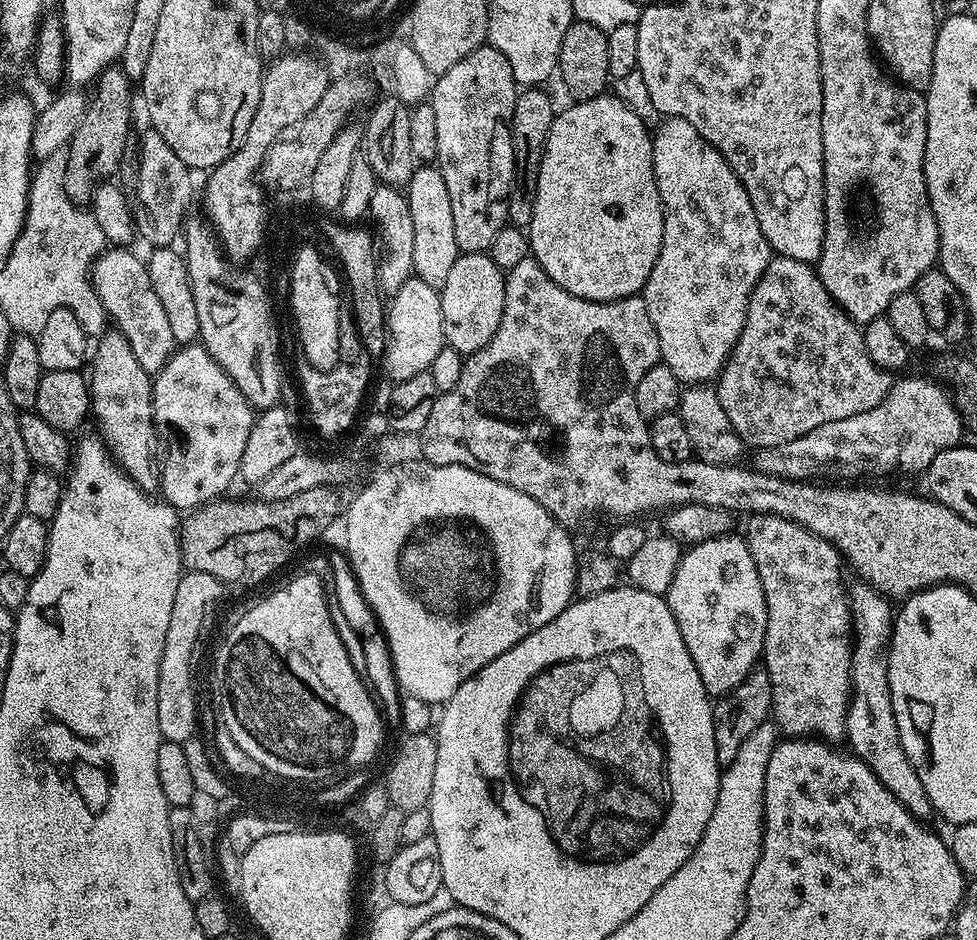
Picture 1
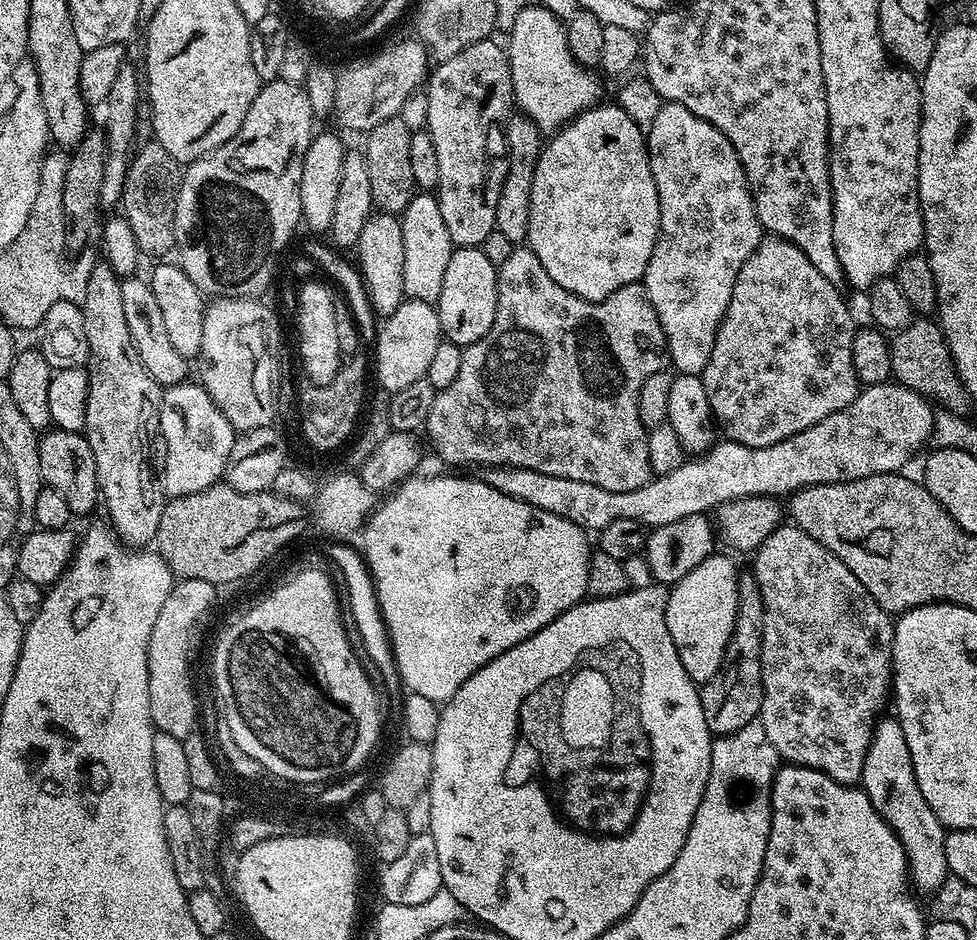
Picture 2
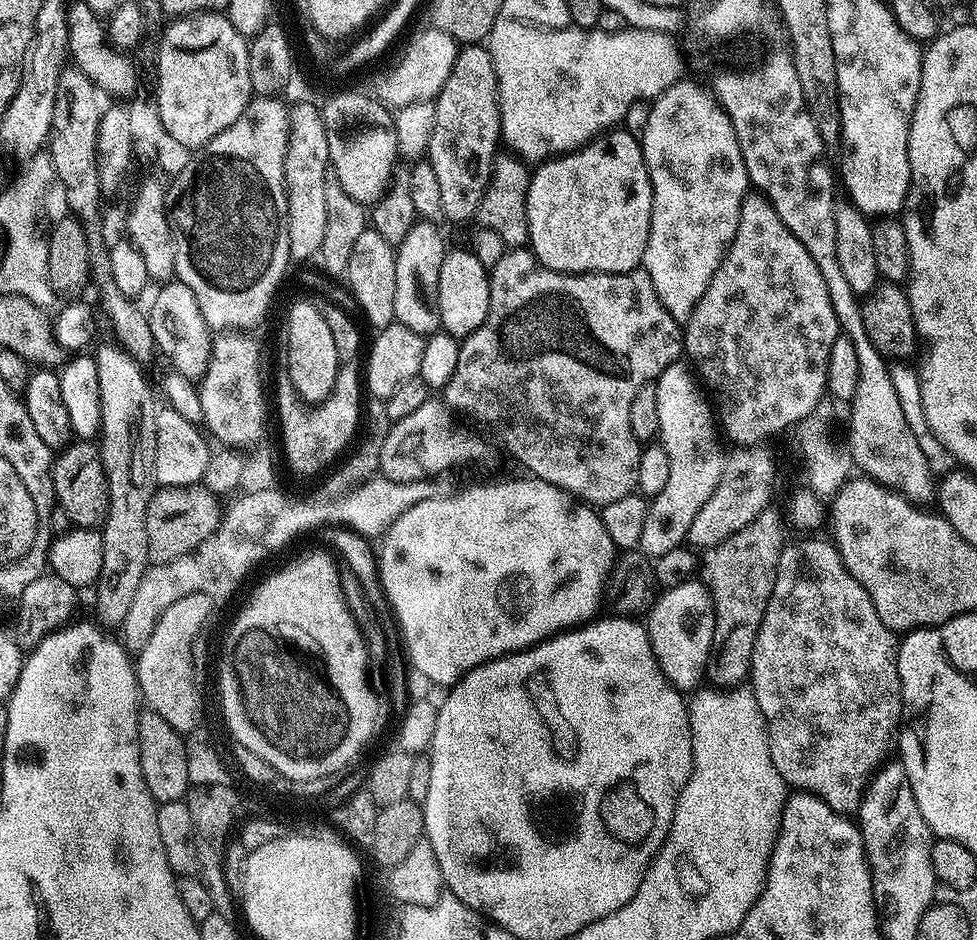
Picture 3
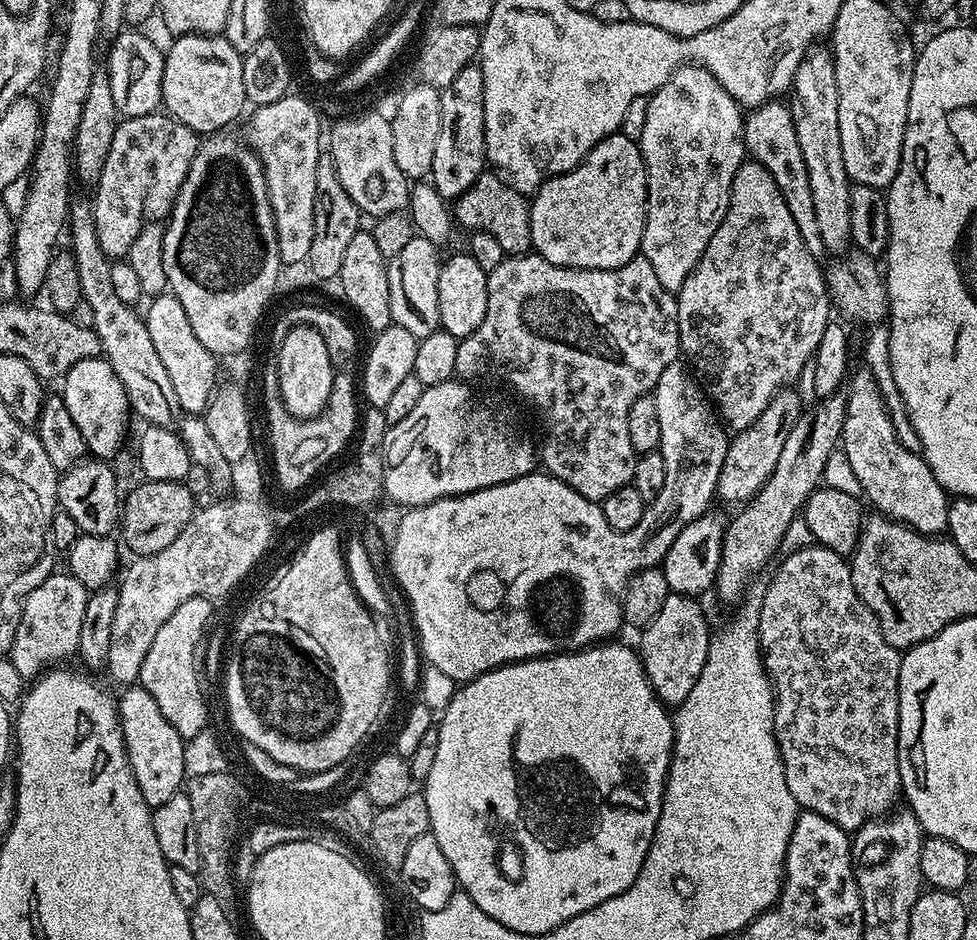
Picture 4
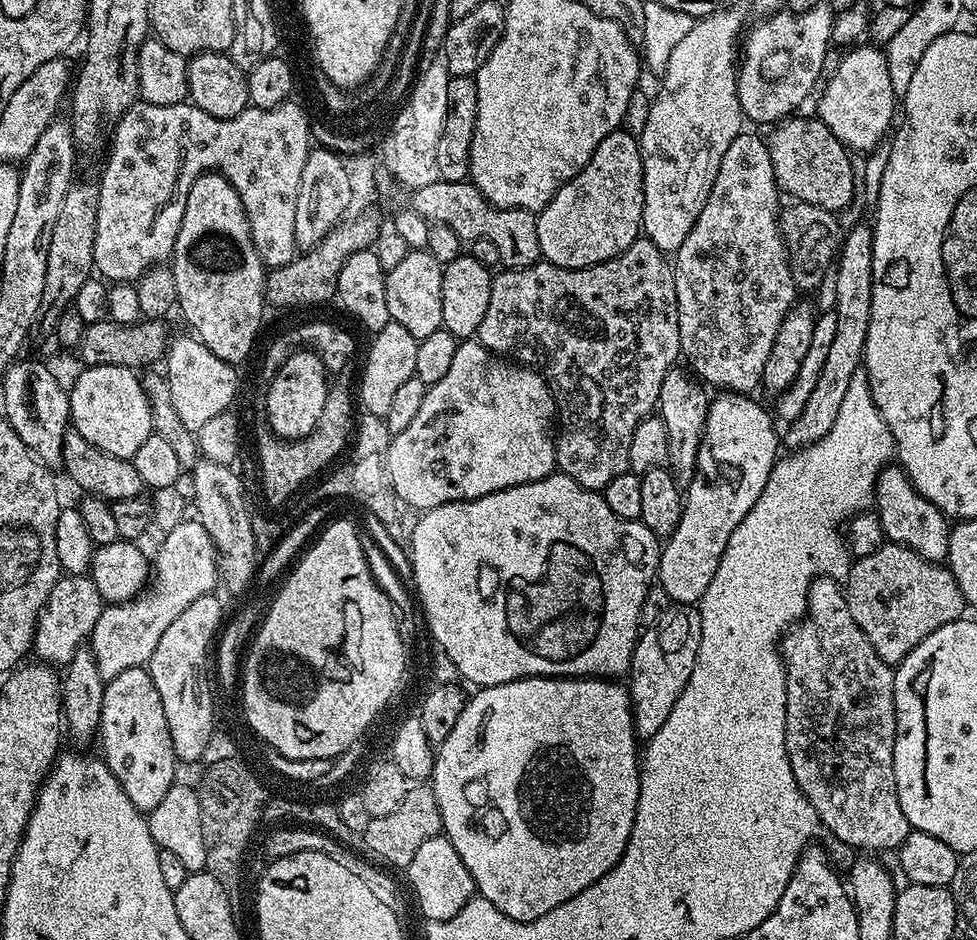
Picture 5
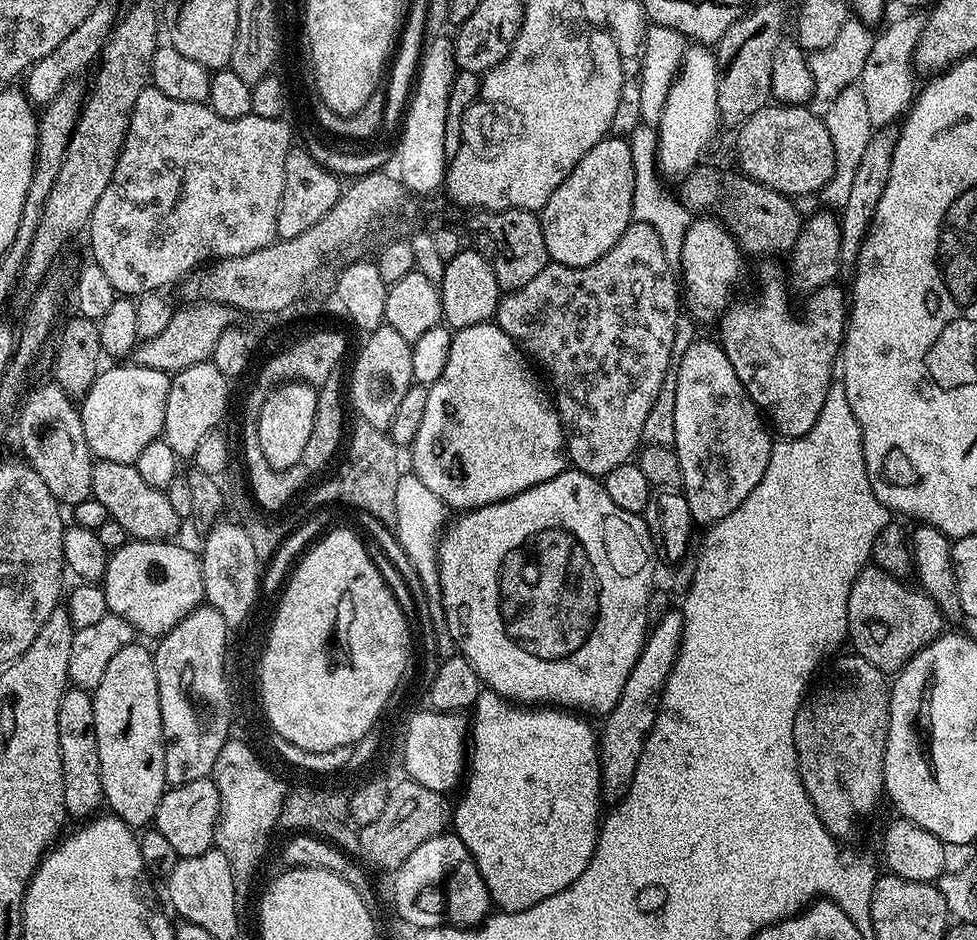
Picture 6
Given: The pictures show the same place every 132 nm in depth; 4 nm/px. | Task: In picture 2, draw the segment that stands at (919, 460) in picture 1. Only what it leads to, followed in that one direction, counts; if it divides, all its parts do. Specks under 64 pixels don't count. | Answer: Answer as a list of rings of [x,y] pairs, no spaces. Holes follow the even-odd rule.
[[[895,382],[870,384],[861,387],[860,393],[856,395],[854,402],[850,402],[850,406],[822,418],[822,422],[782,442],[774,442],[774,446],[751,448],[725,439],[724,444],[713,443],[707,452],[695,458],[685,459],[684,465],[678,470],[670,470],[670,474],[661,476],[653,475],[652,479],[638,486],[638,490],[625,492],[602,490],[602,486],[594,486],[594,482],[577,482],[574,478],[554,478],[552,474],[510,466],[485,467],[482,479],[494,490],[515,500],[526,502],[538,510],[558,514],[558,518],[566,518],[592,534],[599,533],[601,528],[610,526],[610,522],[616,522],[618,518],[634,518],[639,524],[653,529],[666,526],[670,522],[678,522],[678,518],[711,513],[721,504],[743,496],[762,495],[780,498],[783,497],[783,492],[791,494],[815,484],[841,484],[847,480],[857,480],[883,472],[900,472],[903,464],[924,443],[927,445],[931,441],[933,415],[933,405],[912,388]]]

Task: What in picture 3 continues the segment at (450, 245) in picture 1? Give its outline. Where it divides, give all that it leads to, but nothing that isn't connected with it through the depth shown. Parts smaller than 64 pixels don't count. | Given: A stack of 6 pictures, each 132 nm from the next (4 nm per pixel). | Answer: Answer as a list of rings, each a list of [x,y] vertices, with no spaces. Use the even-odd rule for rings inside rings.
[[[420,220],[412,227],[410,234],[406,234],[406,238],[402,238],[402,242],[395,245],[396,269],[398,270],[397,278],[394,281],[395,323],[406,326],[425,338],[434,332],[441,331],[440,311],[438,310],[438,274],[442,270],[442,258],[446,251],[446,245],[444,245],[444,236],[440,233],[440,227],[439,223]]]

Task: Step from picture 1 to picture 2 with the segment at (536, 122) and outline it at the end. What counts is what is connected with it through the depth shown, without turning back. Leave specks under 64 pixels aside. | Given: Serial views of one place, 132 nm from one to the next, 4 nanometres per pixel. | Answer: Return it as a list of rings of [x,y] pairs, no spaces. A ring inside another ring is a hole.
[[[523,114],[509,115],[504,125],[504,142],[508,173],[502,182],[502,194],[498,194],[498,214],[496,215],[496,231],[501,232],[514,246],[527,241],[530,226],[530,190],[534,186],[534,170],[540,157],[540,151],[546,140],[530,117]]]

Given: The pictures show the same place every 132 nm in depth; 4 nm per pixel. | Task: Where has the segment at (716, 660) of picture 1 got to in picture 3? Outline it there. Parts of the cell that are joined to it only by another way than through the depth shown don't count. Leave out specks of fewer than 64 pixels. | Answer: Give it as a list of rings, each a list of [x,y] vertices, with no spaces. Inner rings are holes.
[[[693,578],[673,588],[663,589],[648,608],[646,618],[652,649],[668,681],[685,694],[699,689],[708,670],[716,622],[716,610],[707,583]]]

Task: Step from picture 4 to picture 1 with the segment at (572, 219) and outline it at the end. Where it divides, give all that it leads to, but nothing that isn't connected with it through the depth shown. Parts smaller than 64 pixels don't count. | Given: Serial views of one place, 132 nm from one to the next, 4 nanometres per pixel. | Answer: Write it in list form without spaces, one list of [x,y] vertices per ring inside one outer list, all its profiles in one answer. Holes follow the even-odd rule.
[[[614,94],[595,96],[589,100],[576,100],[569,108],[564,108],[555,113],[550,126],[550,134],[546,138],[546,146],[542,154],[542,162],[538,170],[538,186],[534,198],[534,218],[527,226],[528,243],[531,255],[546,270],[546,274],[562,290],[574,294],[583,300],[625,300],[627,296],[643,293],[646,282],[650,278],[650,270],[654,270],[654,262],[658,262],[658,254],[662,246],[662,234],[664,233],[664,207],[658,194],[656,175],[652,165],[652,136],[649,125],[644,124]]]

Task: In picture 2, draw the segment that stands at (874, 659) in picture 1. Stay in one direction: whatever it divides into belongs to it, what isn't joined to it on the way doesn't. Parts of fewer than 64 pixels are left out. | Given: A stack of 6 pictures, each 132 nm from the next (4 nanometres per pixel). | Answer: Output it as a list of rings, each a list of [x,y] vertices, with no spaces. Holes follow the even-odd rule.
[[[877,719],[860,778],[864,793],[870,798],[874,810],[878,810],[878,814],[902,842],[902,850],[908,859],[911,887],[917,893],[938,891],[943,886],[944,879],[949,879],[950,876],[944,845],[946,829],[934,814],[934,810],[930,810],[926,798],[922,798],[922,790],[918,790],[910,758],[910,746],[906,746],[906,734],[902,734],[899,720]]]

